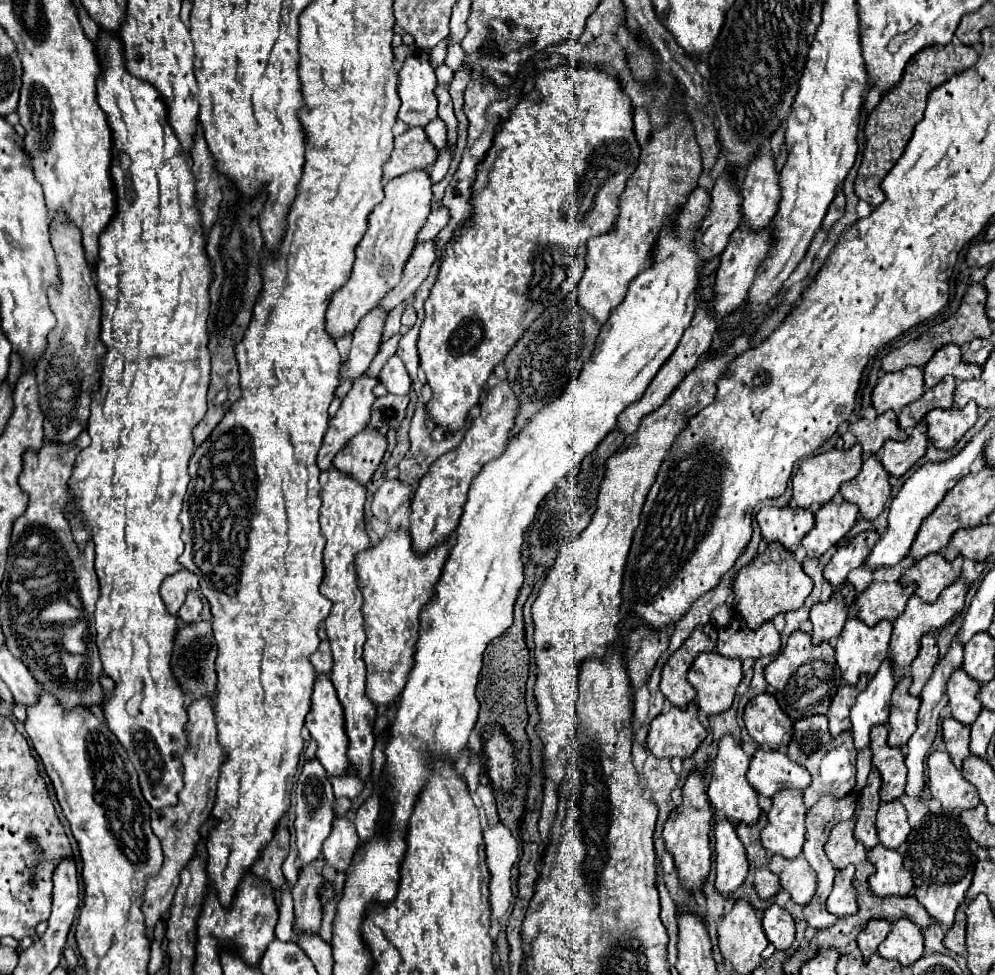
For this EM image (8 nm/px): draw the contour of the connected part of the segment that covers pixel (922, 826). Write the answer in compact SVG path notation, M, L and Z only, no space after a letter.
M928 813L916 827L912 827L906 841L904 867L914 879L916 899L938 925L950 927L954 923L954 913L966 899L966 891L972 883L976 849L978 843L968 835L968 829L960 823L956 813Z

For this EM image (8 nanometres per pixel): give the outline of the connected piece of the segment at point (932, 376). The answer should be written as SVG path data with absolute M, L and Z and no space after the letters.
M944 345L924 367L924 387L932 389L942 377L954 375L956 379L970 379L970 367L962 363L958 345Z

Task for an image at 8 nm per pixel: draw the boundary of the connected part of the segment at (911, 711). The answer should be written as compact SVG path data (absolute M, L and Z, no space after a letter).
M910 675L898 679L892 691L892 707L888 719L888 745L904 747L912 733L916 731L916 715L920 707L920 697L908 695L908 685L912 683Z

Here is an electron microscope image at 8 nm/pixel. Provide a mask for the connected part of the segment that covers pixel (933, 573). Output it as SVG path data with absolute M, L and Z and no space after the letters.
M930 553L924 559L916 561L916 565L912 565L908 569L908 573L904 573L904 577L916 583L916 595L922 597L924 601L932 603L936 601L936 597L958 579L962 571L962 559L956 557L952 563L946 561L940 553Z

